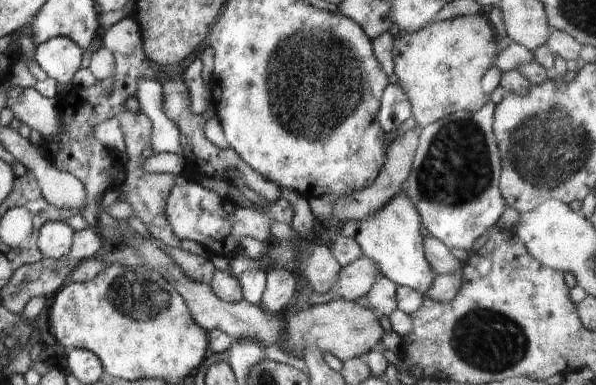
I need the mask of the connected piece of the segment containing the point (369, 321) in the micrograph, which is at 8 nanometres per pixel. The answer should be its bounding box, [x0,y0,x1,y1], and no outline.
[282,297,385,362]

